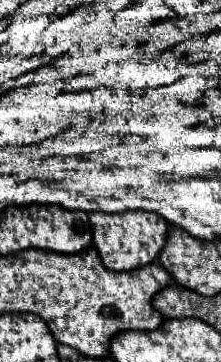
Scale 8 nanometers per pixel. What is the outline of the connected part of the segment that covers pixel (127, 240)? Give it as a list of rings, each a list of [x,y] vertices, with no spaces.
[[[89,213],[89,223],[93,229],[93,247],[101,255],[103,265],[111,271],[129,271],[153,263],[157,259],[157,249],[161,249],[161,245],[165,243],[167,221],[157,213]]]

